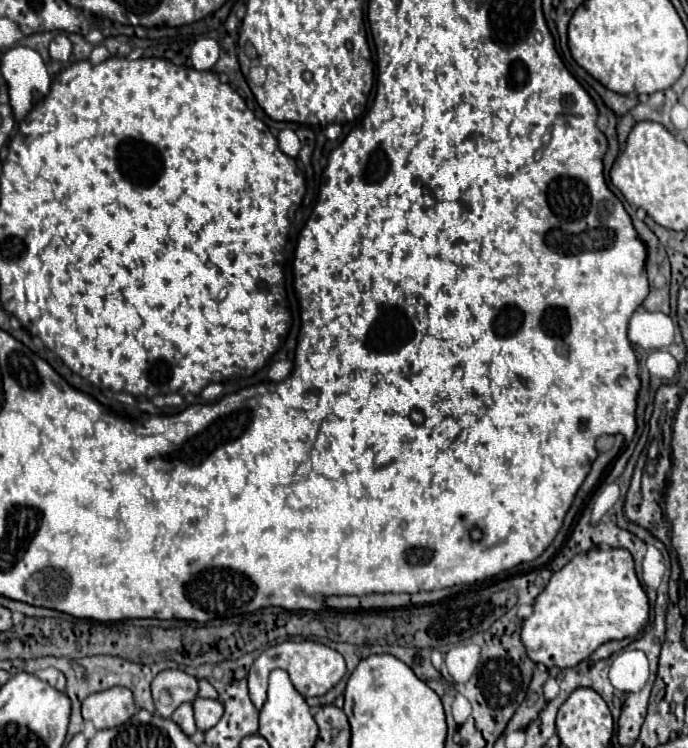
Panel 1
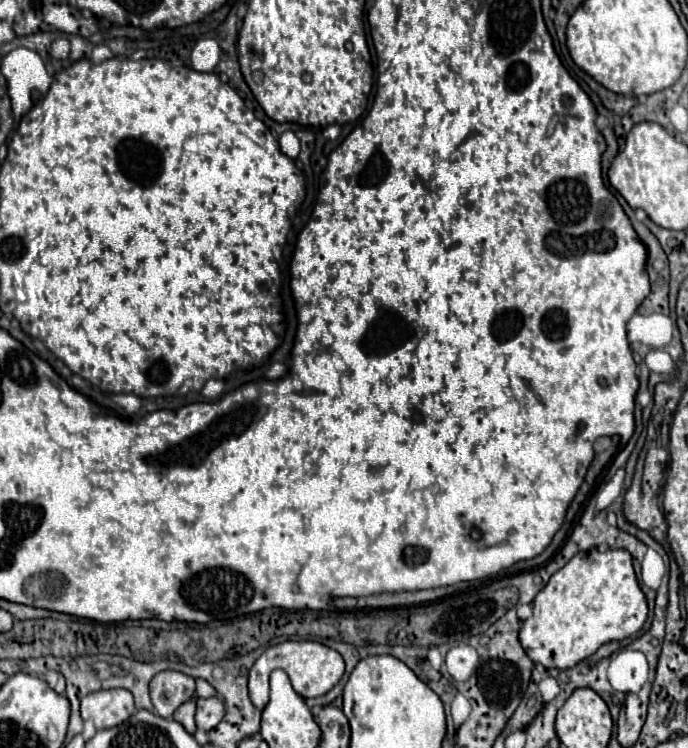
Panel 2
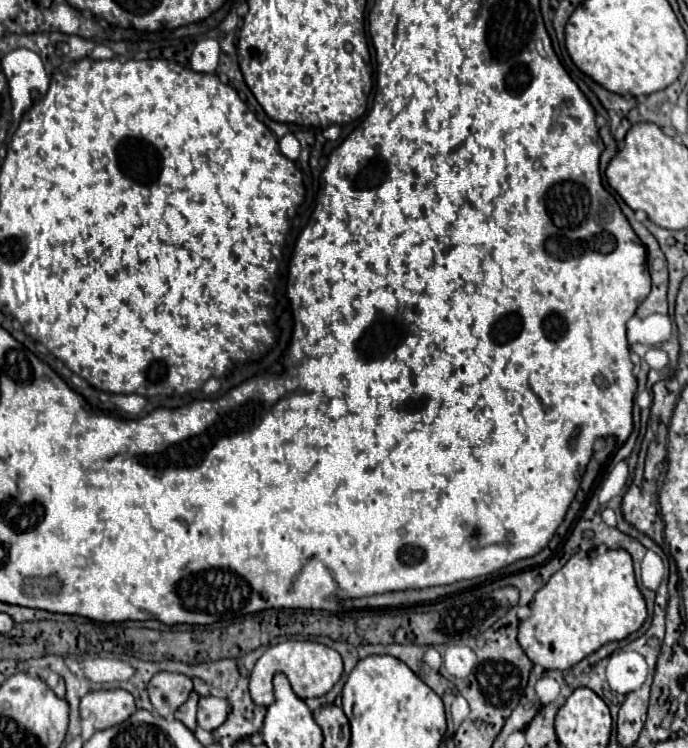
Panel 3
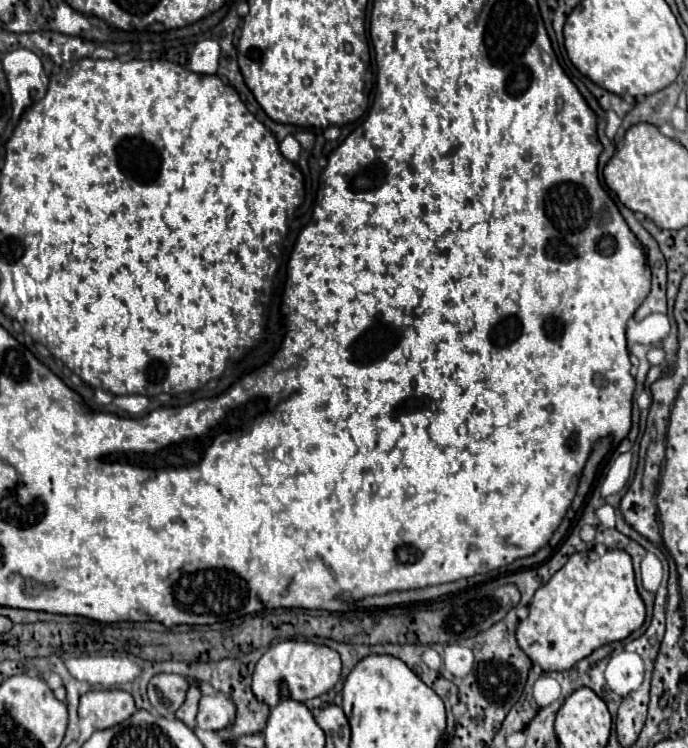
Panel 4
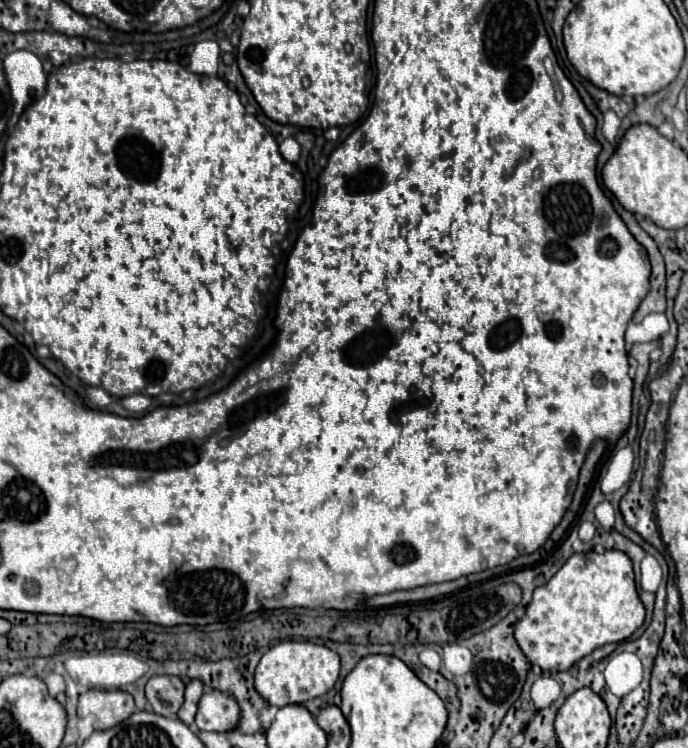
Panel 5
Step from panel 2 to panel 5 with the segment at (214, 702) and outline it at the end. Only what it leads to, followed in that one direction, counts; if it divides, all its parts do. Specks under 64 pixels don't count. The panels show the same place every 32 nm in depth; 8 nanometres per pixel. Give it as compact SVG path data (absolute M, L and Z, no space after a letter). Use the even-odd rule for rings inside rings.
M210 692L200 698L196 712L196 726L208 732L228 732L240 718L240 708L226 692Z

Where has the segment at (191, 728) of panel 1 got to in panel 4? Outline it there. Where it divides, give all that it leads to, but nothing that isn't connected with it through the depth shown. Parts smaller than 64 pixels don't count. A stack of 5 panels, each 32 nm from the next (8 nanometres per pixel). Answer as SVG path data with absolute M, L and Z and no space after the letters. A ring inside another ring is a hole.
M194 684L190 690L188 690L188 696L186 696L186 702L176 710L176 718L182 720L188 728L194 728L196 726L196 710L198 710L198 700L200 700L200 688Z

